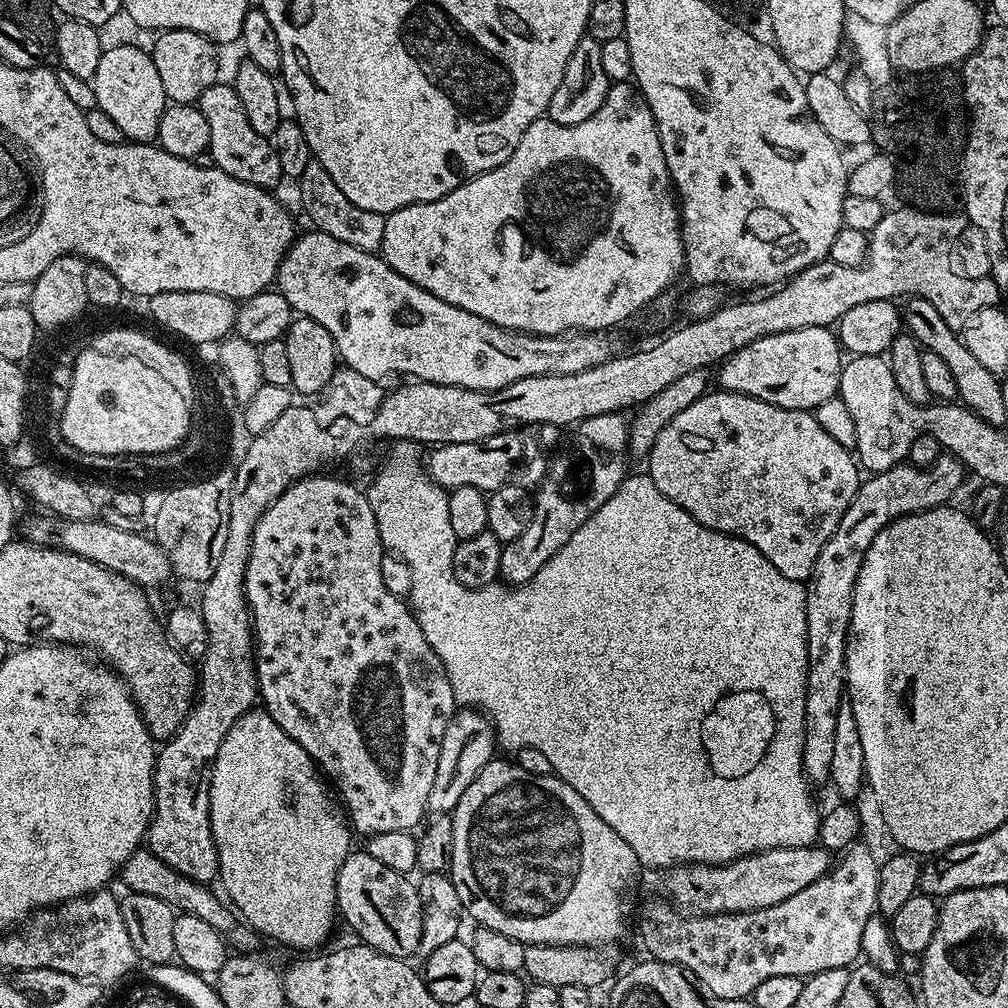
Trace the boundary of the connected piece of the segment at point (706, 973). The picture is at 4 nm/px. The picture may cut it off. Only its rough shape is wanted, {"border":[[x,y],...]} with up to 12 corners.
{"border":[[862,842],[762,910],[640,908],[645,953],[711,995],[855,965],[880,864]]}

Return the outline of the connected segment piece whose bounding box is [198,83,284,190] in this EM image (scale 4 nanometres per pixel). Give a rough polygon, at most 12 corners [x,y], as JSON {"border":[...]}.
{"border":[[212,84],[198,107],[216,167],[250,186],[284,176],[271,139],[235,87]]}

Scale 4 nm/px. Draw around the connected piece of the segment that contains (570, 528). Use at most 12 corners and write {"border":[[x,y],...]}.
{"border":[[627,415],[551,453],[499,579],[525,584],[626,478]]}

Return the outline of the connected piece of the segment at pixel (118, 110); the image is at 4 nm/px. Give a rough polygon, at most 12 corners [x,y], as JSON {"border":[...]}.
{"border":[[105,47],[96,107],[125,141],[150,144],[169,103],[151,55]]}

